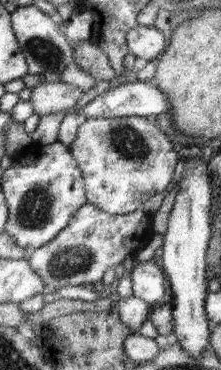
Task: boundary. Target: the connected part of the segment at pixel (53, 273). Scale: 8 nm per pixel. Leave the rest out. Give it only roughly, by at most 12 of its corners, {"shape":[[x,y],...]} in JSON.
{"shape":[[87,203],[31,270],[55,290],[94,284],[154,234],[143,208]]}

